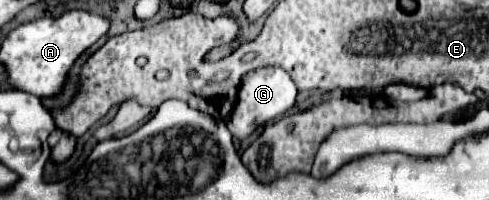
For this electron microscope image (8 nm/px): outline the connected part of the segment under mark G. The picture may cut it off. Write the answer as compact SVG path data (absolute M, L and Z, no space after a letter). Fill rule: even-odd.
M264 66L264 68L252 70L250 74L242 76L236 106L234 106L232 114L228 118L224 118L224 122L236 138L246 138L258 126L262 126L268 120L274 120L274 118L282 116L286 110L290 110L294 106L296 92L298 90L296 90L296 84L292 82L290 74L286 74L286 70L282 70L280 66Z

